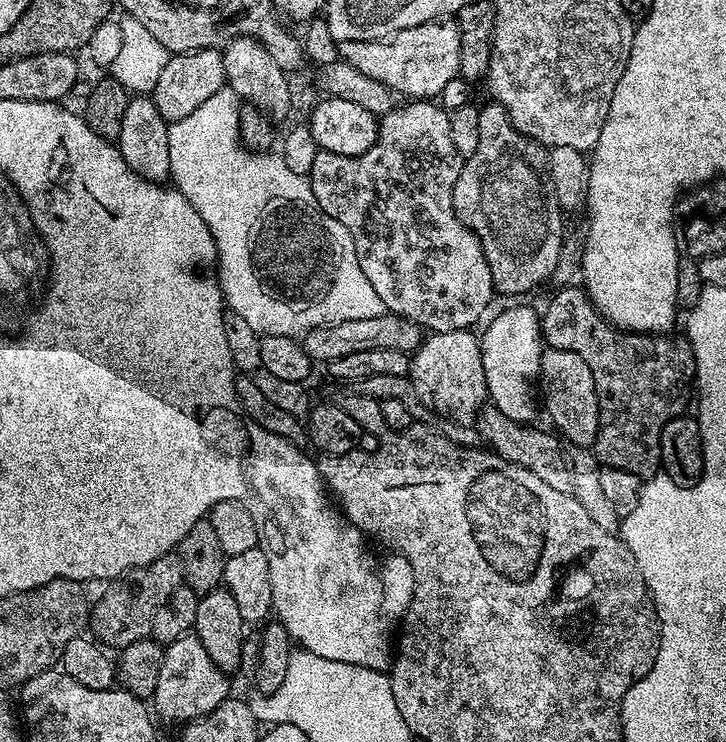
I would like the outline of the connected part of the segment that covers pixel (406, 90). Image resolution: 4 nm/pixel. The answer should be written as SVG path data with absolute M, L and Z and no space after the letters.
M452 22L419 24L396 32L386 40L341 40L338 48L339 59L404 98L439 97L442 86L460 71L460 31Z

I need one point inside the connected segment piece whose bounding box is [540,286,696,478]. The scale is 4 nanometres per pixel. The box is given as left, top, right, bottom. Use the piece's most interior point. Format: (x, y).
(642, 379)

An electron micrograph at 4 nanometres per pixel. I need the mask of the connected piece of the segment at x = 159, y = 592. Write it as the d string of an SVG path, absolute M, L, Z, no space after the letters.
M175 551L167 552L162 558L150 562L147 568L133 568L125 572L119 580L113 580L105 587L108 589L101 594L97 604L95 601L91 605L91 635L101 645L112 650L130 646L130 642L149 639L152 634L150 622L154 622L158 606L162 606L162 602L166 602L166 598L170 598L170 594L174 594L174 590L183 584L182 562Z

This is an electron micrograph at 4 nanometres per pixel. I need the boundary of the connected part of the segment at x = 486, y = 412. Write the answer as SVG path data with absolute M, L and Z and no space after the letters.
M491 406L480 409L475 424L481 438L485 440L483 443L490 446L491 451L497 456L530 470L530 474L535 474L537 478L542 478L542 482L554 486L554 490L572 491L572 475L568 466L565 445L551 431L543 432L540 428L519 424L517 420L506 418L506 414L502 414L497 408Z

